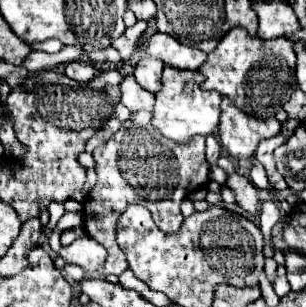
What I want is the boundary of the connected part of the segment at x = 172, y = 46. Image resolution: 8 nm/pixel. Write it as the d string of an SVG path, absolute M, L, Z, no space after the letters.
M154 33L148 43L148 55L160 59L164 65L176 67L176 69L198 69L206 61L206 53L182 45L178 39L174 39L168 33Z

